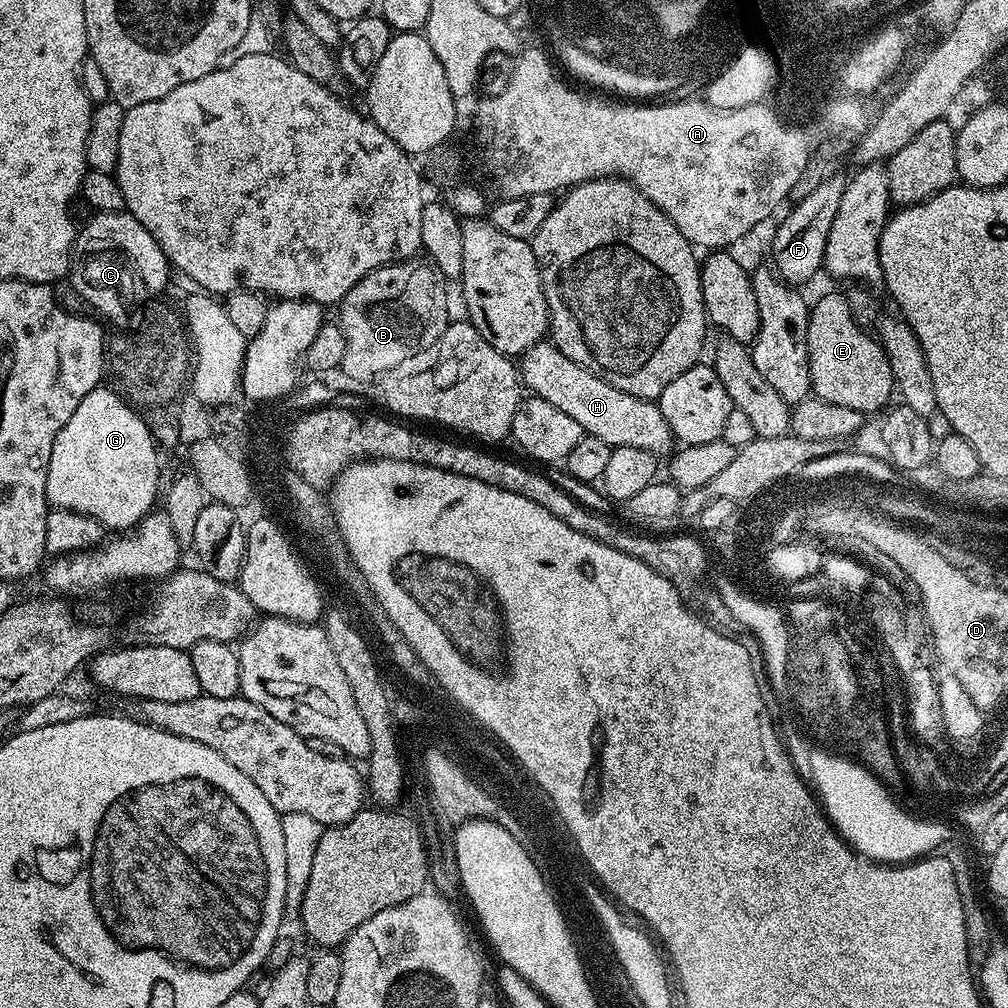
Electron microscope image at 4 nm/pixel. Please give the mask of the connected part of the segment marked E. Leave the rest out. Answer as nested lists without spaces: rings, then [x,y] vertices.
[[[828,292],[817,304],[811,305],[808,314],[810,378],[815,399],[871,414],[889,407],[888,399],[894,396],[894,381],[883,346],[875,335],[867,336],[859,322],[847,295]]]

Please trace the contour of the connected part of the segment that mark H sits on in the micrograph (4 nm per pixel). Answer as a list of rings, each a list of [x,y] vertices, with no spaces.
[[[541,342],[525,352],[519,357],[518,371],[523,387],[531,395],[550,402],[550,406],[558,406],[562,414],[570,414],[570,418],[578,422],[581,433],[602,438],[602,442],[611,444],[613,448],[634,446],[657,458],[663,457],[663,452],[673,451],[674,437],[666,418],[662,418],[659,403],[631,396],[610,386],[610,382],[566,358],[555,344]]]

